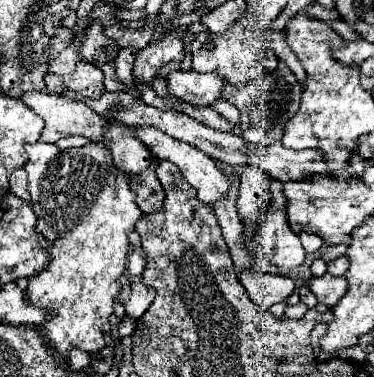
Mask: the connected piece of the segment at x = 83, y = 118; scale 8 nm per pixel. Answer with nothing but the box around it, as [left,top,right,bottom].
[21,92,105,144]

